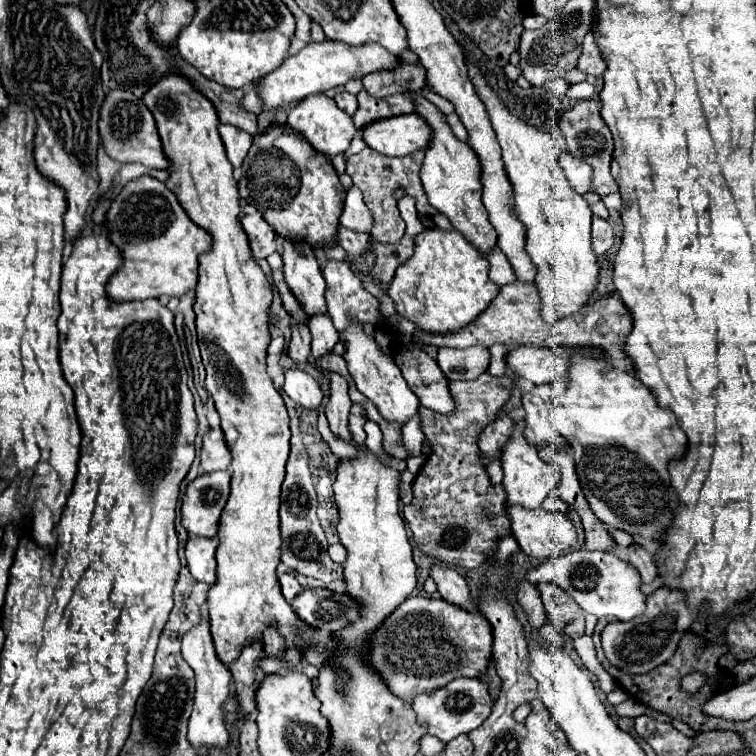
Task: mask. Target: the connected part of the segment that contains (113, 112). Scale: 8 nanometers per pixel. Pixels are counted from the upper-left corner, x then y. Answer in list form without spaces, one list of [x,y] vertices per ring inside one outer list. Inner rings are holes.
[[[114,89],[104,97],[104,103],[100,107],[100,119],[98,119],[98,129],[100,129],[100,139],[102,147],[118,163],[142,163],[152,169],[166,169],[168,159],[164,159],[164,151],[160,147],[160,137],[156,131],[156,123],[148,107],[132,95],[130,91],[124,89]]]

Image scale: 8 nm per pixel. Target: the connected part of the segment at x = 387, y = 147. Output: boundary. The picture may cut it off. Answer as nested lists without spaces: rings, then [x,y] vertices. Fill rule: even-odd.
[[[416,113],[400,115],[396,119],[382,119],[364,129],[366,145],[390,157],[404,157],[418,149],[426,149],[430,139],[430,125]]]

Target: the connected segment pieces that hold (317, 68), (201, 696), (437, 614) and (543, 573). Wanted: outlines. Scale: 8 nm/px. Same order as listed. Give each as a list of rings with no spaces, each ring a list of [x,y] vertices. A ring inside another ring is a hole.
[[[328,39],[322,43],[310,41],[302,51],[284,59],[284,63],[276,71],[266,75],[264,79],[258,79],[260,97],[264,99],[264,107],[268,111],[276,111],[288,103],[306,99],[308,95],[324,93],[328,89],[346,85],[346,81],[350,81],[350,79],[362,79],[368,73],[388,71],[388,69],[396,67],[396,63],[398,63],[398,59],[394,55],[390,55],[384,47],[380,47],[378,43],[364,43],[360,47],[350,47],[350,45],[344,45],[338,41],[334,43]]]
[[[206,605],[202,607],[202,621],[192,627],[184,637],[182,637],[182,657],[184,661],[192,667],[194,677],[196,677],[196,691],[194,691],[194,711],[190,717],[190,727],[188,727],[188,741],[196,749],[204,747],[226,747],[228,745],[228,731],[224,727],[224,711],[222,703],[230,695],[230,681],[232,673],[228,671],[226,665],[220,663],[214,651],[214,643],[210,637],[210,623],[208,623],[208,613]]]
[[[408,597],[370,643],[370,663],[392,693],[412,701],[420,691],[434,691],[456,677],[482,677],[492,659],[492,625],[480,611],[470,613],[444,599]]]
[[[572,551],[546,563],[530,569],[526,573],[530,583],[558,583],[572,599],[586,611],[596,617],[616,617],[620,621],[630,621],[636,615],[644,613],[646,595],[640,591],[640,575],[638,571],[620,559],[614,551]]]

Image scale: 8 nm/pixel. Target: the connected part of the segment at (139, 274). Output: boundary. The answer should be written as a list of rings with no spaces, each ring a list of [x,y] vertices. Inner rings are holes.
[[[150,175],[128,181],[110,201],[106,229],[108,239],[122,253],[122,265],[106,285],[108,299],[114,303],[184,295],[198,283],[198,255],[212,245],[212,237],[188,219],[176,195]]]

